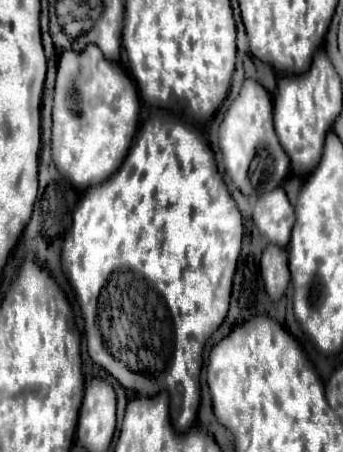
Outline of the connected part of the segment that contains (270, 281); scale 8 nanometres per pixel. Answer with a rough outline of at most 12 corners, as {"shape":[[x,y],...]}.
{"shape":[[268,246],[262,254],[266,294],[278,302],[290,282],[288,252]]}

